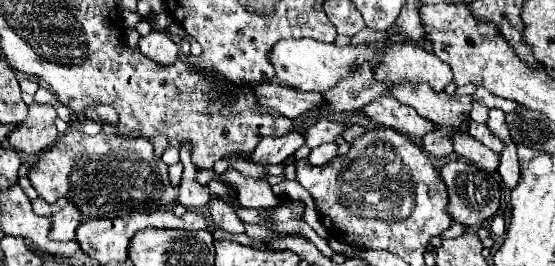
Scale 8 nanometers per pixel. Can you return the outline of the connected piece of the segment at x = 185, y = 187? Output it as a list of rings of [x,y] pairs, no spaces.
[[[186,144],[180,148],[180,158],[184,164],[182,182],[178,188],[178,202],[186,208],[200,208],[206,206],[210,200],[210,190],[206,186],[200,186],[196,180],[196,166],[190,162],[190,148]]]

